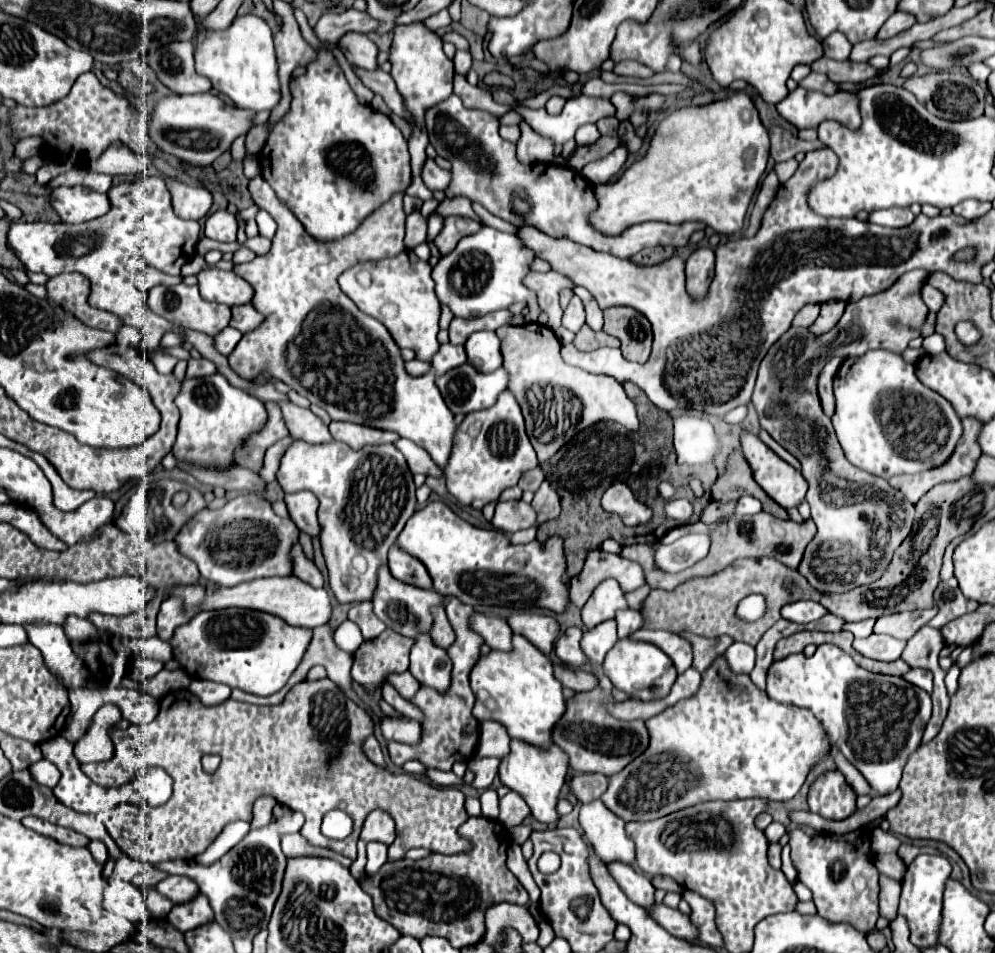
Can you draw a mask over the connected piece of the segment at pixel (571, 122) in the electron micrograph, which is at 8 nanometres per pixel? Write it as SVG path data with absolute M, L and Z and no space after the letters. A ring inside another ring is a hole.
M577 96L567 100L563 112L559 116L547 114L543 108L533 110L525 106L517 106L519 114L523 114L525 122L539 132L541 136L553 138L557 146L565 144L569 138L575 136L575 130L583 124L595 124L601 118L615 116L615 106L607 98L591 98L591 96Z

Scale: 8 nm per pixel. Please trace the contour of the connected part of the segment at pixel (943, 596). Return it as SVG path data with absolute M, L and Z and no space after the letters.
M951 576L949 580L941 580L939 582L939 586L933 592L933 600L935 600L935 606L939 608L935 618L927 622L927 626L933 626L933 628L941 628L947 622L955 620L957 616L973 612L979 606L975 600L967 598L961 592L961 588L957 586L955 576Z

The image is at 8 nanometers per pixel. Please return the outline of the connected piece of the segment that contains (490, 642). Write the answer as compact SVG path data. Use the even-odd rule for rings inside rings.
M475 612L469 618L469 628L477 632L491 650L511 650L511 628L507 620Z

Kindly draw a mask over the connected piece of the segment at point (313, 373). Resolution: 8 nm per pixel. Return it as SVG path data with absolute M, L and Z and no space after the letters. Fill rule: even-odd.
M261 176L249 182L249 192L255 204L277 222L277 232L265 256L257 256L247 264L235 264L233 268L237 276L253 286L253 306L265 314L265 322L257 332L245 334L239 340L229 354L229 366L247 380L267 372L305 396L311 404L325 408L333 420L397 432L401 438L423 446L433 462L445 468L457 426L435 388L435 376L431 372L423 376L407 374L401 350L387 328L363 314L337 284L339 274L359 260L379 260L403 252L405 192L393 194L355 232L333 242L319 242L309 236ZM337 314L347 314L345 324L349 324L339 338ZM337 344L343 350L341 354L337 354Z

